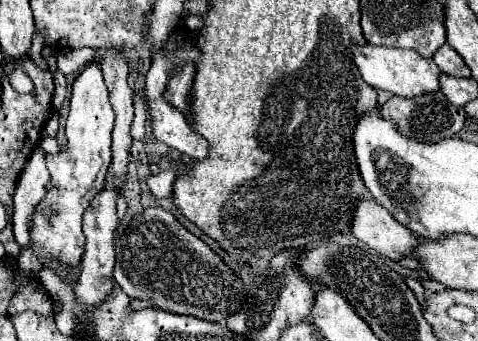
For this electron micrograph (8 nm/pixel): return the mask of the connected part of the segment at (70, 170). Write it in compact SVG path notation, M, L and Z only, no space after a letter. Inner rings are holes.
M95 59L73 83L71 111L65 127L65 135L69 139L67 151L46 155L46 167L51 171L53 189L39 203L31 229L31 247L69 267L75 267L83 257L85 237L81 231L81 217L91 199L105 187L107 169L111 165L113 121L115 113L109 103L109 89L103 81L99 59Z

